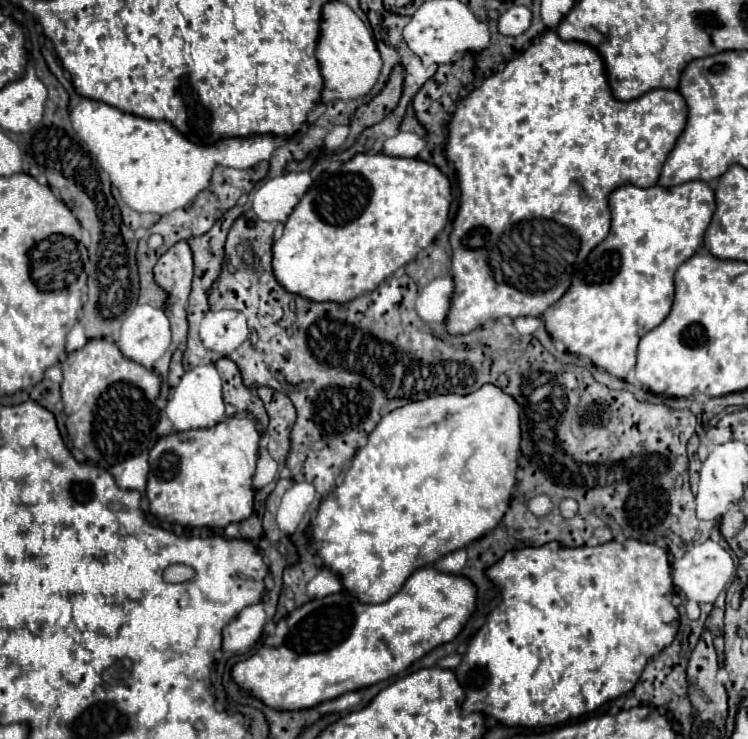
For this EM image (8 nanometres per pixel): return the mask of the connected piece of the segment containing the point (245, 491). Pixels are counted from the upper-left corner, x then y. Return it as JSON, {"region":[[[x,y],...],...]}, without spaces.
{"region":[[[233,415],[213,427],[177,431],[161,437],[149,451],[151,471],[147,483],[147,499],[151,513],[155,513],[161,521],[191,527],[227,527],[229,523],[245,521],[251,517],[255,501],[253,475],[255,463],[259,459],[259,439],[261,433],[257,431],[257,421],[249,415]]]}

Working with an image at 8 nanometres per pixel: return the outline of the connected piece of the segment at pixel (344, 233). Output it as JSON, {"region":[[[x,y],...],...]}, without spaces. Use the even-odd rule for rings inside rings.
{"region":[[[383,153],[355,155],[327,177],[317,179],[289,215],[281,239],[273,245],[275,277],[287,291],[305,299],[347,303],[361,293],[373,291],[383,279],[429,247],[447,223],[451,199],[449,179],[431,163]]]}

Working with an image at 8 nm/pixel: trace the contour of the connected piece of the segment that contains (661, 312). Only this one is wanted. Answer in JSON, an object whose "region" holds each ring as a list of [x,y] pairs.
{"region":[[[689,181],[677,187],[635,187],[623,185],[609,195],[611,207],[611,231],[591,255],[581,263],[579,273],[573,277],[569,291],[553,303],[545,313],[545,327],[555,341],[561,341],[569,353],[591,359],[599,369],[615,377],[627,377],[635,367],[637,345],[645,333],[655,329],[671,313],[675,287],[673,275],[677,267],[695,255],[703,245],[703,235],[711,215],[715,213],[715,193],[703,181]]]}

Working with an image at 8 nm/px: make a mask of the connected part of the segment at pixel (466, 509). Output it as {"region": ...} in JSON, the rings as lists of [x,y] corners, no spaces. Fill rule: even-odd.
{"region":[[[485,383],[483,387],[479,387],[473,393],[467,395],[457,395],[457,393],[445,393],[445,395],[435,395],[435,397],[427,397],[421,401],[411,401],[399,409],[393,409],[391,413],[387,413],[375,427],[375,431],[369,435],[365,447],[361,447],[353,459],[353,465],[349,467],[349,471],[345,473],[343,483],[335,489],[333,495],[327,495],[321,505],[319,511],[315,515],[315,519],[311,521],[311,539],[321,541],[321,549],[317,551],[317,555],[323,559],[323,563],[341,577],[341,583],[347,591],[351,591],[359,601],[363,603],[383,603],[383,599],[389,599],[391,595],[395,595],[395,591],[399,591],[399,587],[403,587],[403,583],[407,581],[407,577],[421,569],[427,567],[427,563],[435,563],[441,557],[445,557],[451,551],[457,551],[461,547],[467,547],[471,541],[483,537],[485,533],[493,531],[497,527],[497,523],[503,519],[503,515],[509,509],[509,501],[511,501],[511,493],[517,485],[517,459],[519,459],[519,443],[521,443],[521,419],[519,419],[521,411],[519,411],[519,403],[507,395],[501,387],[495,387],[491,383]]]}

